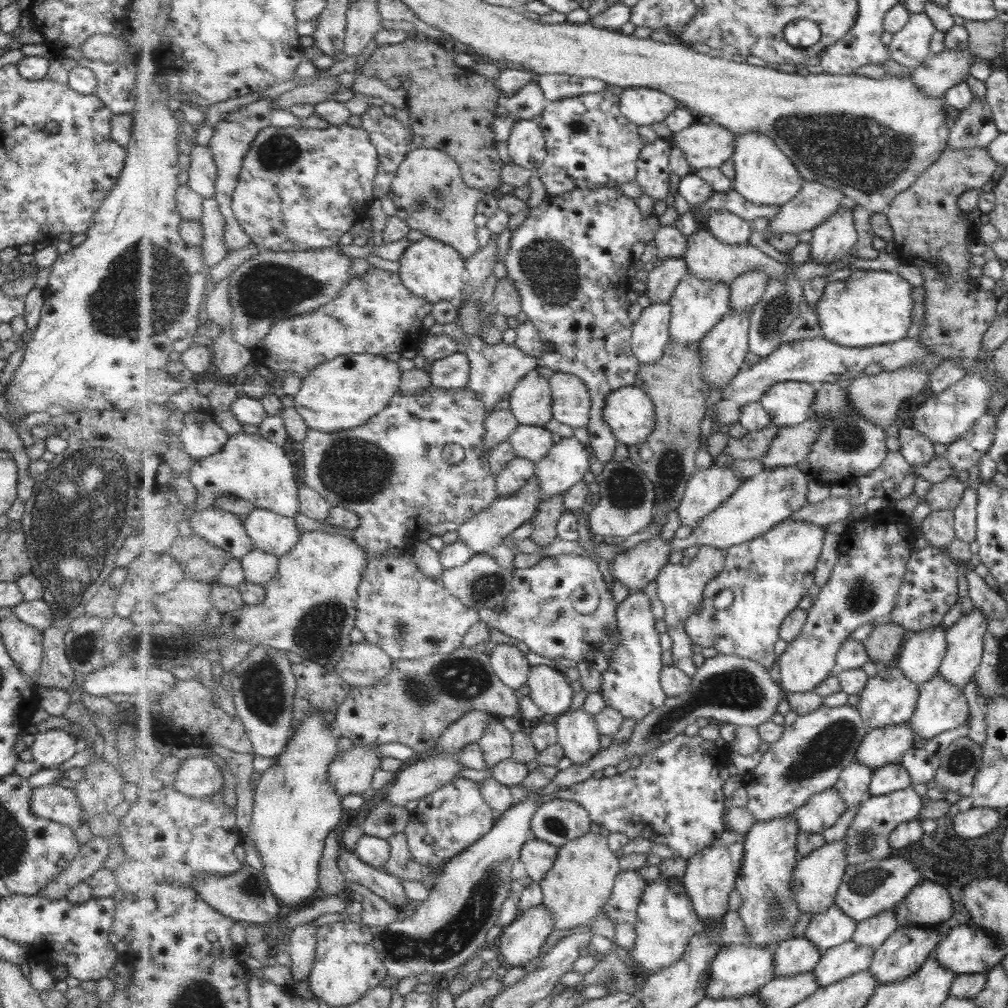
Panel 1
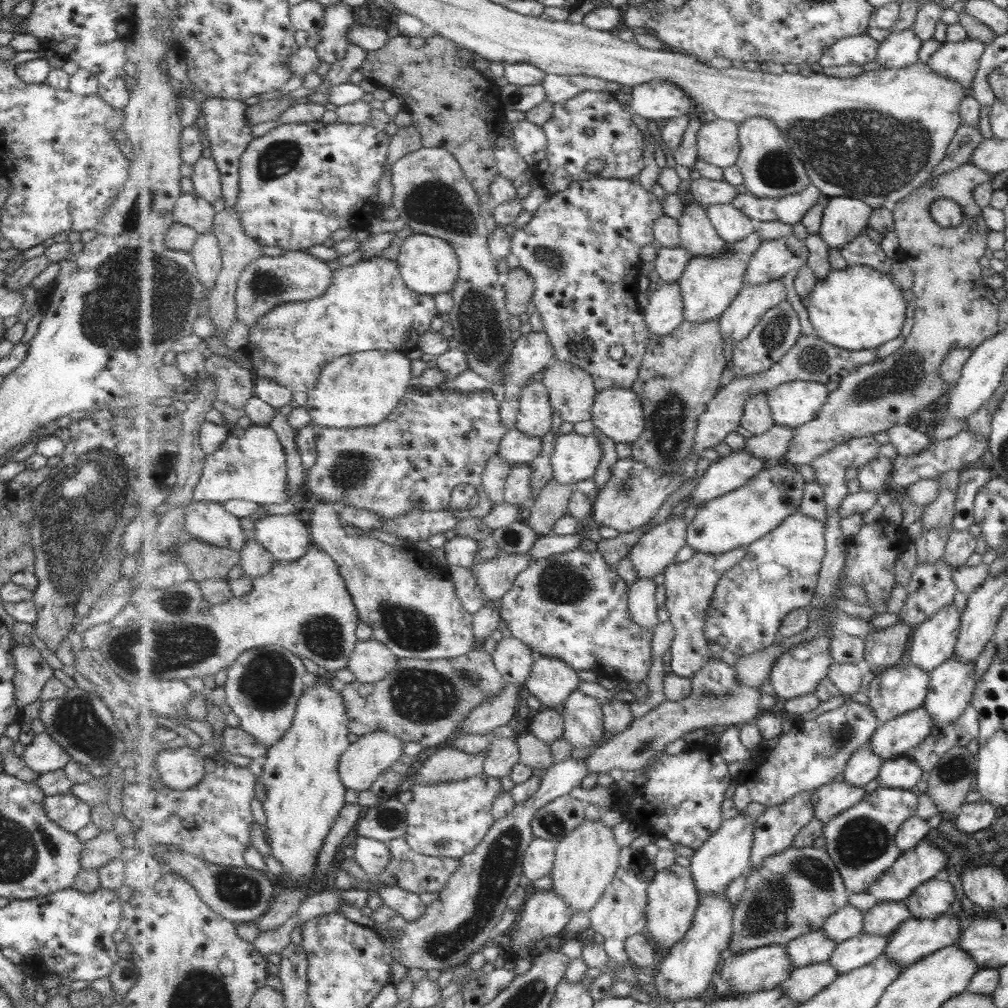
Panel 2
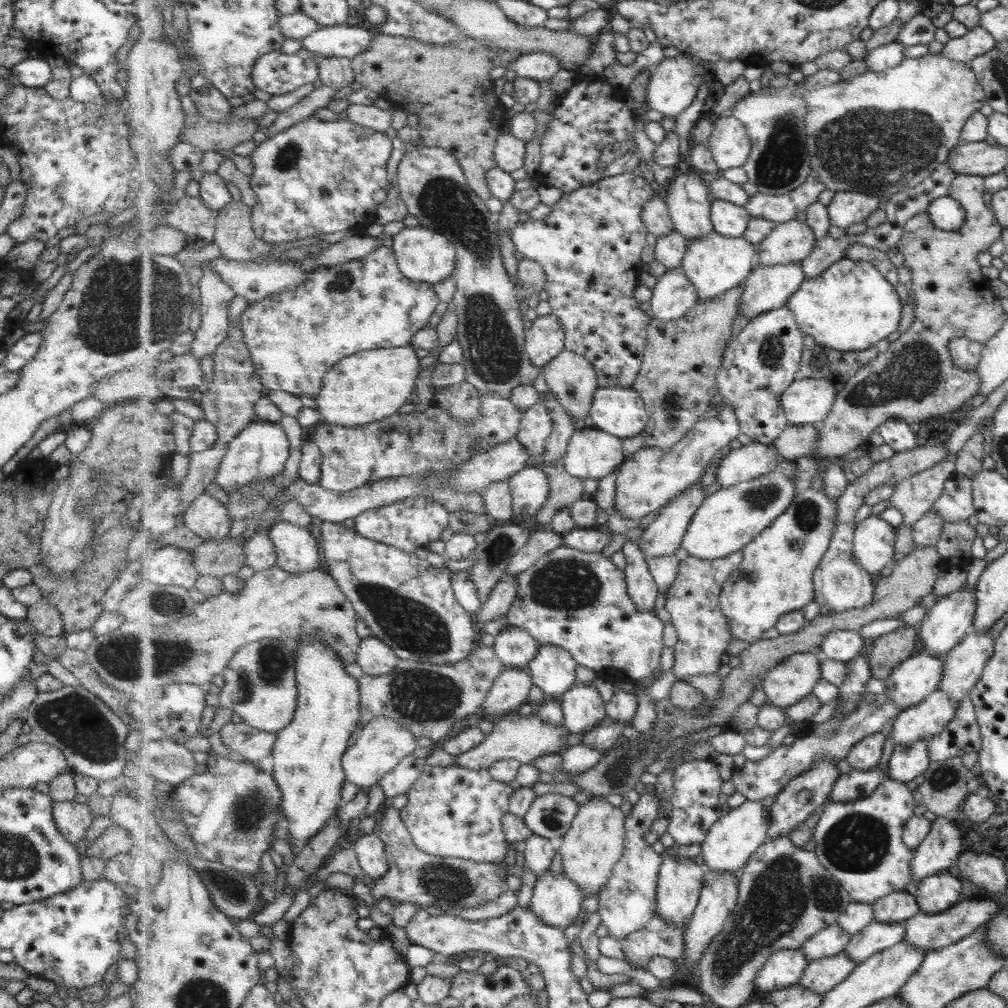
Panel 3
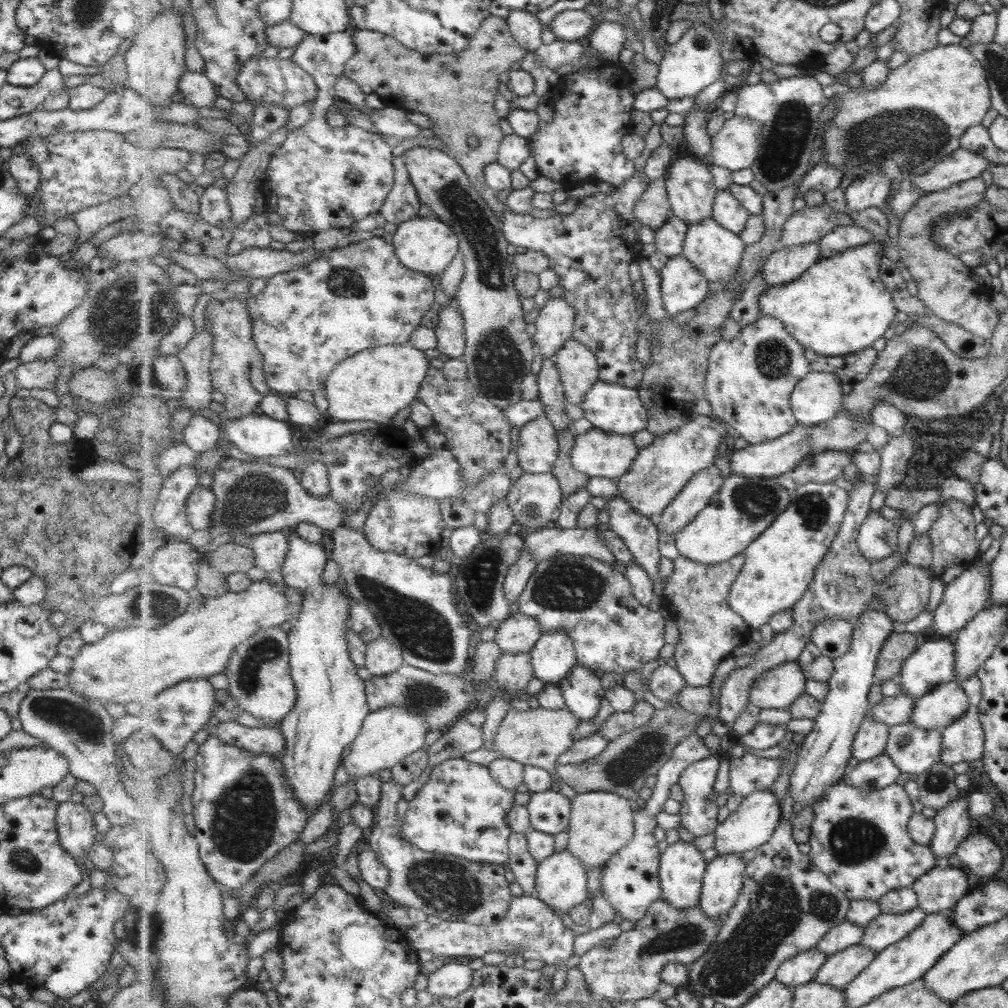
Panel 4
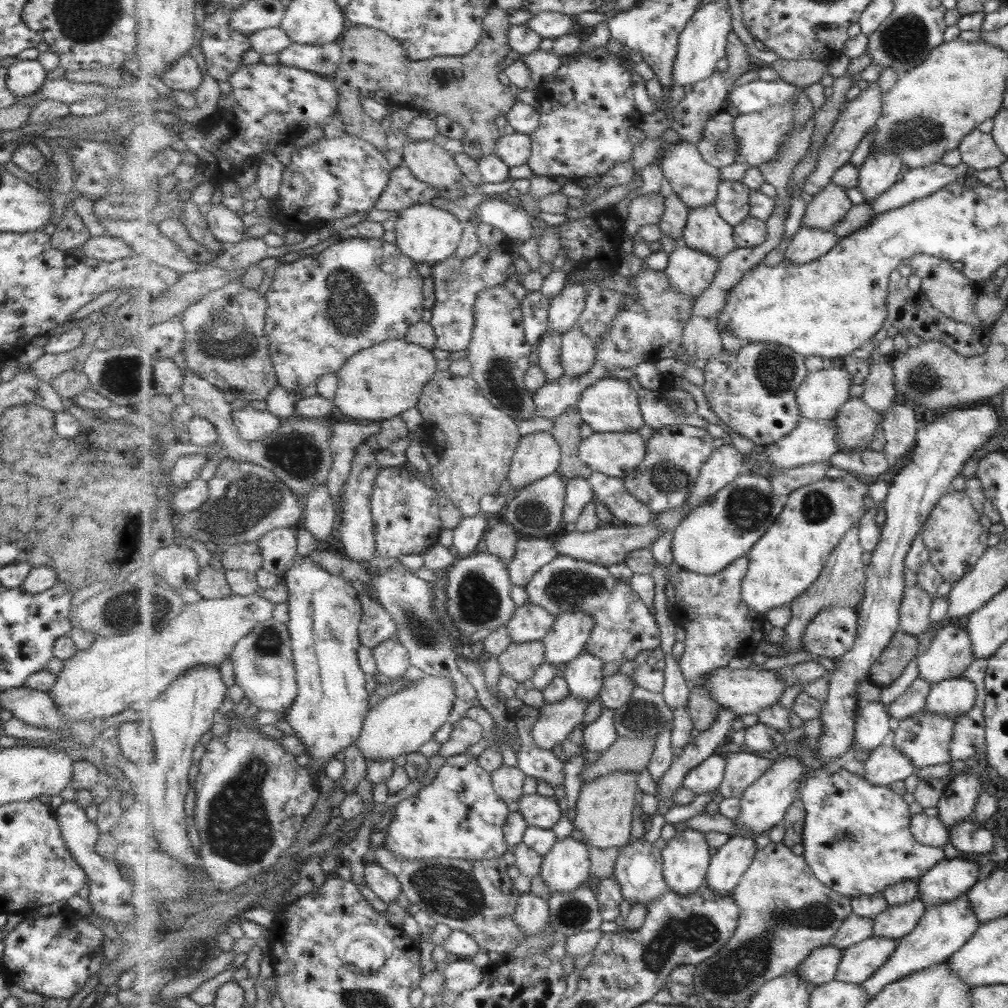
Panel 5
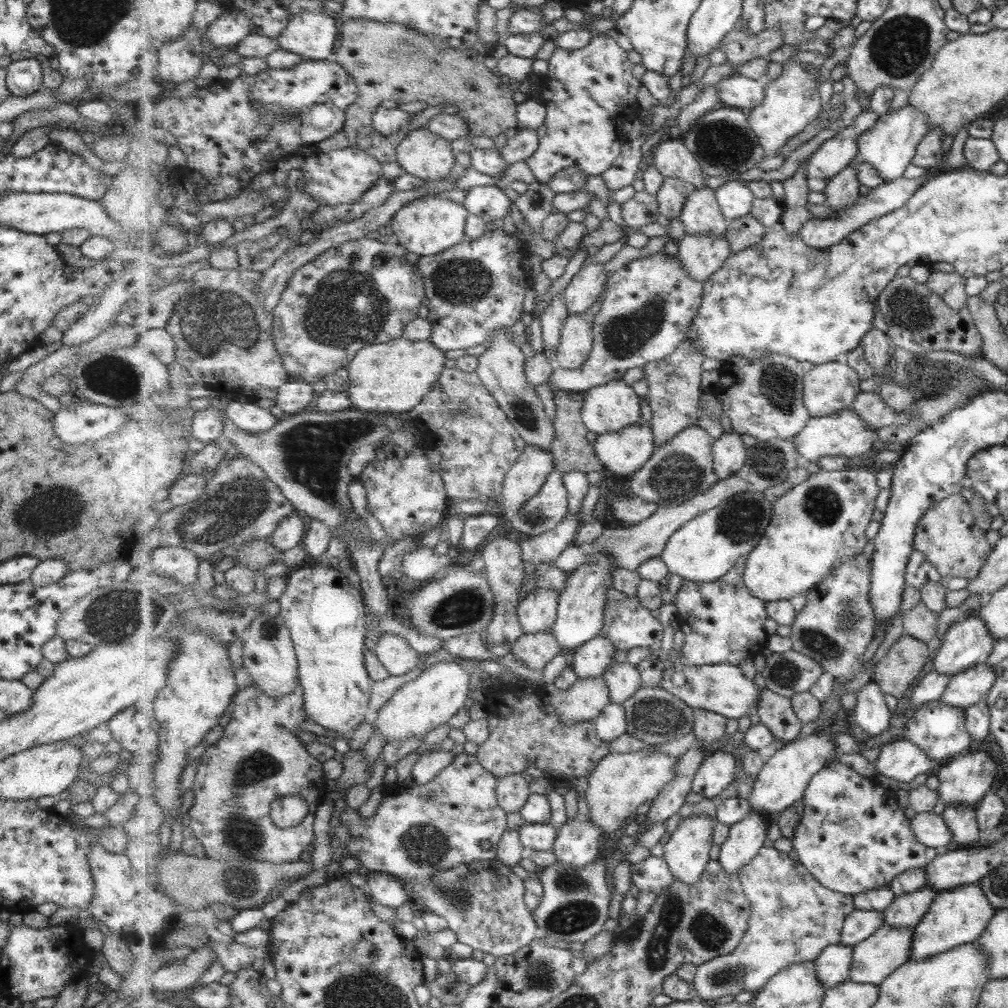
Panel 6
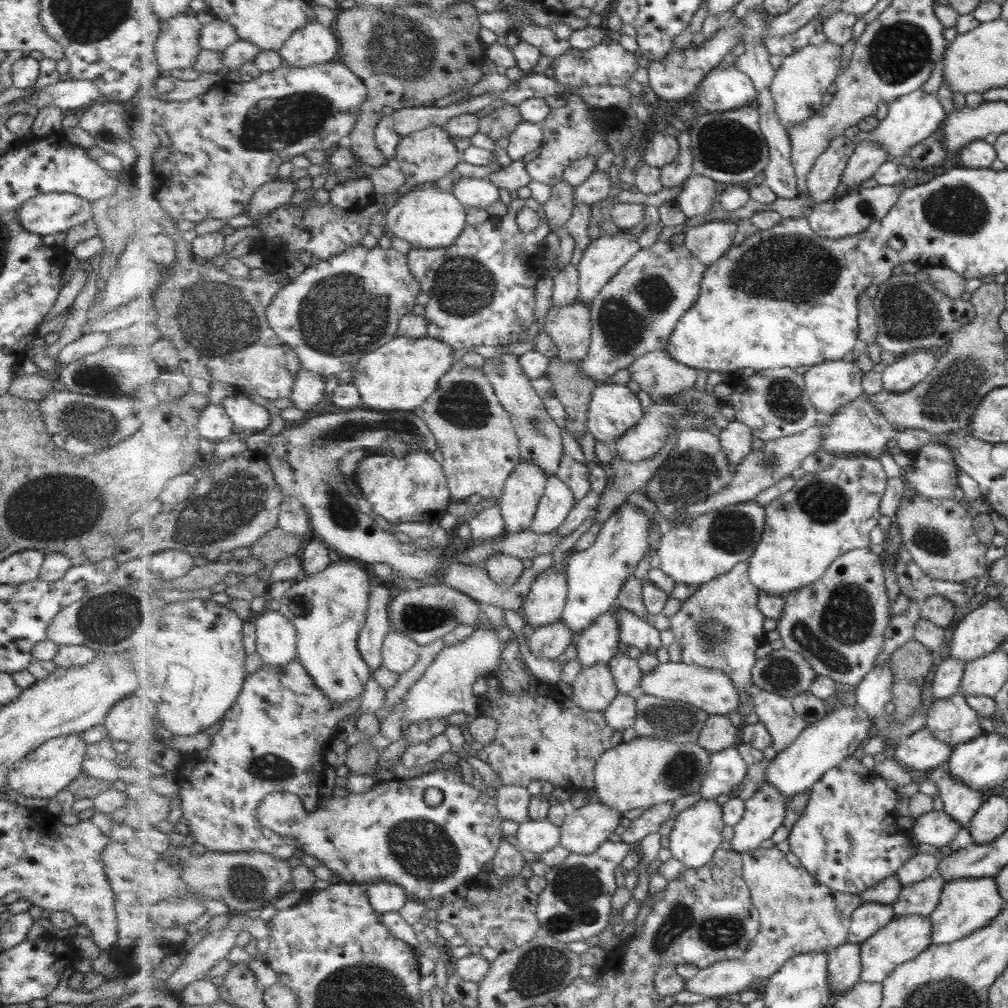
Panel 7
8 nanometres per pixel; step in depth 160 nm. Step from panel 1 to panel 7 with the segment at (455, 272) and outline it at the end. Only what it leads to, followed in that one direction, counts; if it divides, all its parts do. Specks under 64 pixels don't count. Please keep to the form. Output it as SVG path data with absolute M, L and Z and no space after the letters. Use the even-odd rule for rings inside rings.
M422 183L420 189L400 192L386 212L386 226L394 236L409 242L415 248L443 248L455 244L468 225L466 205L453 192L442 191L433 183Z

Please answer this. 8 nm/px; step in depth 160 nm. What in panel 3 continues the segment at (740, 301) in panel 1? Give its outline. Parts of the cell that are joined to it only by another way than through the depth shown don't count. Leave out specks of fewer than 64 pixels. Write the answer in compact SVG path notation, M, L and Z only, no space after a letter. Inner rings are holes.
M797 219L778 223L758 246L761 267L776 264L802 263L816 245L814 230Z

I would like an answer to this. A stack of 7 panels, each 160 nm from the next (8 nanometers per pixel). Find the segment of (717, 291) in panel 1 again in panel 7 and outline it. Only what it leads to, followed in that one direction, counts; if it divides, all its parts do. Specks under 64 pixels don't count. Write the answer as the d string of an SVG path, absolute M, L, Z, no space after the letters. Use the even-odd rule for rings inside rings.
M699 173L691 175L683 184L682 191L675 198L688 218L707 214L717 198L717 181Z

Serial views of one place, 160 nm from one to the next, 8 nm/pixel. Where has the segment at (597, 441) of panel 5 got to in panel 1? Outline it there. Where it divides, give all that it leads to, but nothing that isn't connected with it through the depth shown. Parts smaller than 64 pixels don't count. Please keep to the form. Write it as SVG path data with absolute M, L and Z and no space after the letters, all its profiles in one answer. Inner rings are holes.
M575 437L561 438L549 451L549 454L540 460L538 472L536 473L541 489L542 500L553 499L555 495L564 494L575 487L575 484L583 481L587 473L590 472L591 458L585 444L579 442Z

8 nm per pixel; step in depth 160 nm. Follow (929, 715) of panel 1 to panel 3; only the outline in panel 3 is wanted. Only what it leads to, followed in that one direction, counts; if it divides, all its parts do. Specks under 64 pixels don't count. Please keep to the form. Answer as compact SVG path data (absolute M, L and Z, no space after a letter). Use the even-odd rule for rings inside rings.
M973 632L963 637L957 646L938 656L942 661L938 690L941 689L954 705L957 704L960 698L968 696L992 652L988 633Z

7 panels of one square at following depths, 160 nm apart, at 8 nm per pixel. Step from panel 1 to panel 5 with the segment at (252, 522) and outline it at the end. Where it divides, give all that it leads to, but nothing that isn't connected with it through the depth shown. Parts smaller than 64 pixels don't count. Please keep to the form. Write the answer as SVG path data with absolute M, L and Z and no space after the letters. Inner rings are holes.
M308 555L296 559L294 567L284 575L284 581L289 594L287 604L290 621L287 624L298 676L298 695L289 709L287 720L295 730L295 735L307 747L307 758L303 762L308 770L313 762L317 762L322 772L324 764L334 759L337 752L345 752L347 747L358 742L366 716L371 710L370 692L366 687L367 674L359 664L358 657L358 651L363 647L359 636L363 607L352 581L326 572Z

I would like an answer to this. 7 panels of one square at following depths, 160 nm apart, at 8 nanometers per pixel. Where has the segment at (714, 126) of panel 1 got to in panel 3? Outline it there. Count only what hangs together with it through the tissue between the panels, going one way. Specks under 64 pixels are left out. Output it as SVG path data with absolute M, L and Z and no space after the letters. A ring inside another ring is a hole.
M733 115L718 117L709 148L721 170L741 168L750 159L754 144L742 120Z

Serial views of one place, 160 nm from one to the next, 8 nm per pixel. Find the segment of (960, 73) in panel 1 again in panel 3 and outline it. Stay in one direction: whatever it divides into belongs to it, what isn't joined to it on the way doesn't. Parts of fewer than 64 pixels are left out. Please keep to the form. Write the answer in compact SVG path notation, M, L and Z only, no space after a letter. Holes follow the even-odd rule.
M975 25L973 28L966 29L964 35L948 39L942 45L939 55L967 65L971 58L991 50L995 44L996 42L985 29Z

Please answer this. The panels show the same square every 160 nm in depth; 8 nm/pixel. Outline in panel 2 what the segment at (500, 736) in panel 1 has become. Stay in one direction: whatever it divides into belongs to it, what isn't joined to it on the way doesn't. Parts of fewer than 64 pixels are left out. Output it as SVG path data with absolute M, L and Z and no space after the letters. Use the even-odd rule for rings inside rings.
M515 737L491 738L484 764L484 772L495 778L510 776L513 767L520 763L520 748Z

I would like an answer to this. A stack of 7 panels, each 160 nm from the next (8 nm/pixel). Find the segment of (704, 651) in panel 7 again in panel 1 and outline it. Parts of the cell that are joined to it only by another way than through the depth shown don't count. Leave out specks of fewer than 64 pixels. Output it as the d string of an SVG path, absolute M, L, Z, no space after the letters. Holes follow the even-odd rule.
M702 545L690 563L686 566L681 564L677 559L664 565L656 578L657 597L660 599L666 610L664 620L668 626L668 634L672 639L672 662L680 668L685 674L691 678L697 674L698 667L695 666L693 660L694 641L686 631L687 619L697 613L703 604L703 595L706 591L706 586L719 576L719 573L724 569L726 563L726 549L715 548Z

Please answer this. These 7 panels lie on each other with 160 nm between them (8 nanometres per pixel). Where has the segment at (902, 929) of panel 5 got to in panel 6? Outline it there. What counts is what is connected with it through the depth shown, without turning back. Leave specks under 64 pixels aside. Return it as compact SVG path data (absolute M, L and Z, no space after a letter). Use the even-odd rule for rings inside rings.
M928 885L917 892L897 895L891 906L884 910L885 925L915 929L930 911L935 895Z

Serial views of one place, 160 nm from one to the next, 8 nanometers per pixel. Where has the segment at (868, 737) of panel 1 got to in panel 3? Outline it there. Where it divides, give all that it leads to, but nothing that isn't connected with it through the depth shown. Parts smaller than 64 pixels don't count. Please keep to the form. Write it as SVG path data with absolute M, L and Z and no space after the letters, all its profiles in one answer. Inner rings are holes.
M941 689L931 692L922 703L903 710L896 718L891 731L895 745L928 740L941 732L953 718L955 707Z

